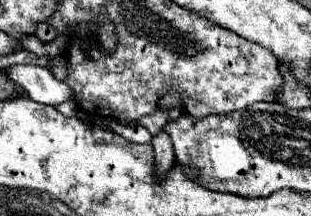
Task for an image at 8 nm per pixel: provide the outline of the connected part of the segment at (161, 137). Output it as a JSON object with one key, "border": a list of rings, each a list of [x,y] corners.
{"border":[[[160,131],[152,139],[152,147],[154,147],[154,157],[156,157],[156,169],[158,169],[160,175],[164,175],[174,165],[172,141],[170,141],[170,137],[164,131]]]}

